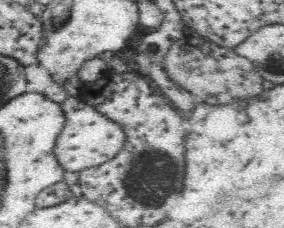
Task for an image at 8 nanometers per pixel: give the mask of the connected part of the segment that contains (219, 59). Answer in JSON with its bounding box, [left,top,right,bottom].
[162,32,267,105]

